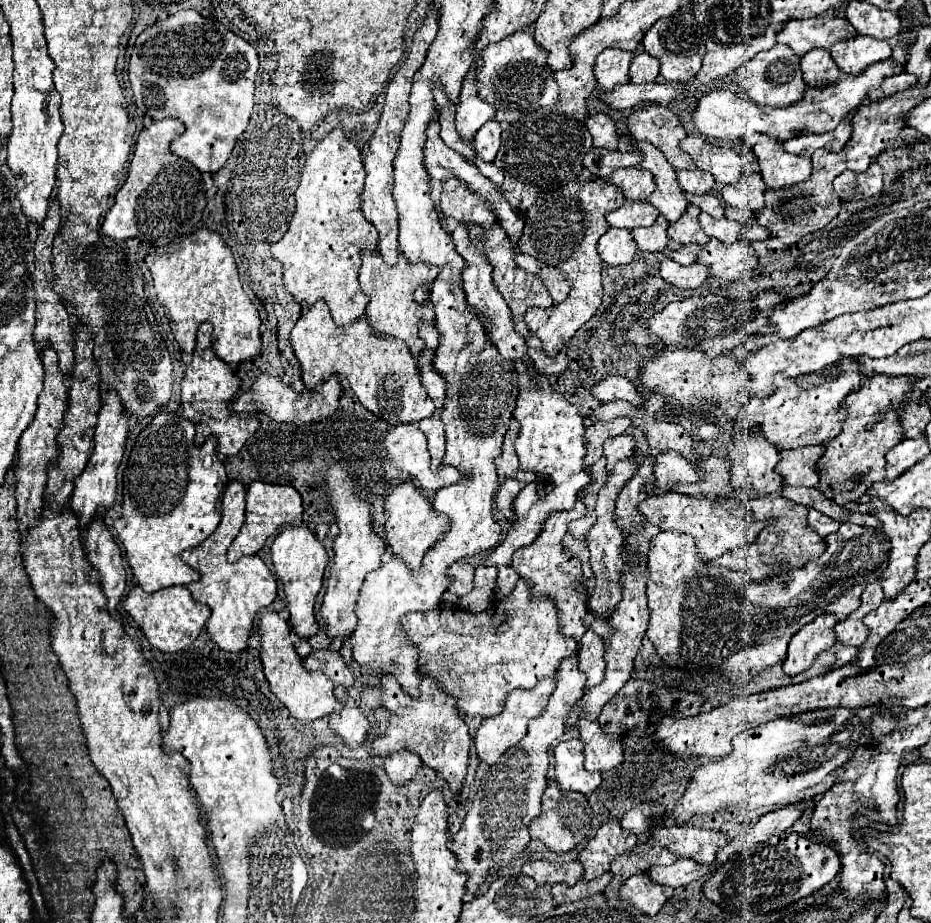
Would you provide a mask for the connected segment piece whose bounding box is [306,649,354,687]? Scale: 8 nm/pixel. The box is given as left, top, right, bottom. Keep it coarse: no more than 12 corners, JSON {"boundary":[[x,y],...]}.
{"boundary":[[332,649],[312,653],[306,669],[322,669],[334,685],[354,683],[350,667]]}

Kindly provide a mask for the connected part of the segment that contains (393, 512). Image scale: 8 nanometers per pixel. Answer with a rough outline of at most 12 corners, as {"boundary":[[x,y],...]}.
{"boundary":[[412,481],[384,503],[384,543],[416,573],[450,523]]}

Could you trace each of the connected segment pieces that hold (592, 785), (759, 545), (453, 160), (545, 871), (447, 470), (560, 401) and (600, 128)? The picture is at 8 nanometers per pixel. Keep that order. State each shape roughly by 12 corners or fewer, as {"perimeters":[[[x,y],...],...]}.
{"perimeters":[[[578,739],[554,749],[554,779],[562,791],[590,795],[600,773],[584,769]],[[783,497],[747,502],[747,521],[774,519],[710,565],[764,581],[778,563],[824,553],[808,529],[810,508]],[[440,123],[426,131],[424,165],[432,179],[458,177],[498,217],[518,245],[524,221],[490,179],[440,139]],[[532,861],[522,875],[538,885],[572,887],[582,877],[578,861]],[[418,423],[386,435],[390,463],[418,487],[438,491],[460,481],[456,467],[430,469]],[[514,365],[520,469],[506,539],[482,561],[510,565],[542,521],[590,483],[578,407]],[[608,115],[586,119],[594,147],[616,149],[618,133]]]}

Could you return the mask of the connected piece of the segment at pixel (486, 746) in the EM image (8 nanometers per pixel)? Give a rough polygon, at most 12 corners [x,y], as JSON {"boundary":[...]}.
{"boundary":[[542,679],[516,689],[502,713],[484,719],[474,735],[480,761],[494,765],[526,733],[556,687]]}

